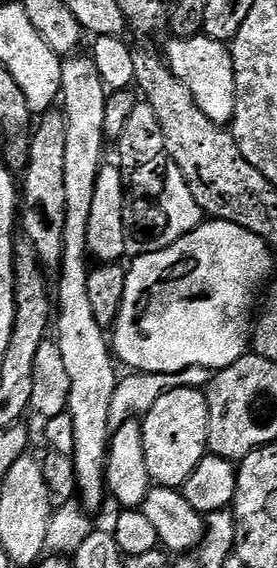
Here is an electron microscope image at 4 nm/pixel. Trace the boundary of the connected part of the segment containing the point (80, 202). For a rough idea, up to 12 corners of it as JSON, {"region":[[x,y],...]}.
{"region":[[133,48],[61,62],[66,226],[56,342],[71,379],[77,498],[108,495],[118,374],[90,302],[88,233],[108,91]]}

